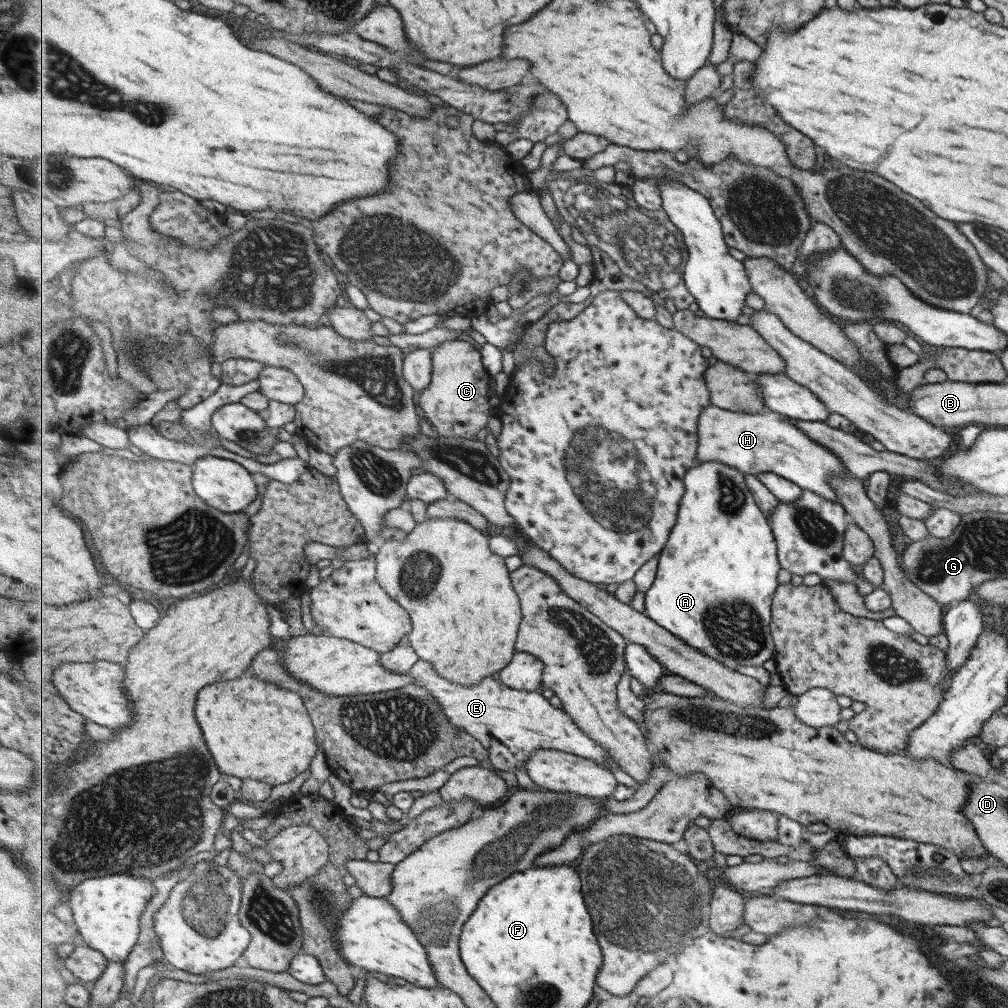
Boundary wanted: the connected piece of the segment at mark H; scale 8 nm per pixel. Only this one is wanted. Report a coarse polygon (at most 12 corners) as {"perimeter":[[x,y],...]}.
{"perimeter":[[713,404],[698,458],[836,502],[839,457],[778,412]]}

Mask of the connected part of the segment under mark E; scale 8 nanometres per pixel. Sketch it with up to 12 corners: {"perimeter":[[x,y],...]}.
{"perimeter":[[420,659],[408,674],[497,770],[540,748],[611,768],[602,744],[540,690],[463,686]]}

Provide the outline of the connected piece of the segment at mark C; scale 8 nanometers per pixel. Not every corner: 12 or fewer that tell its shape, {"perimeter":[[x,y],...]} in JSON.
{"perimeter":[[441,343],[419,393],[439,435],[475,438],[493,376],[476,344]]}

